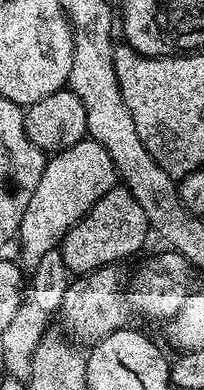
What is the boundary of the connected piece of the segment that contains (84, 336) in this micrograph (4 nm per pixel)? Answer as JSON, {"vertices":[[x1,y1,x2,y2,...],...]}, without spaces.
{"vertices":[[118,264,106,265,94,269,91,273,76,276,65,291,65,299,61,303,58,316,67,324,66,332,70,340,80,347,90,347,101,343,113,331,128,328,133,308,125,288,125,277]]}

